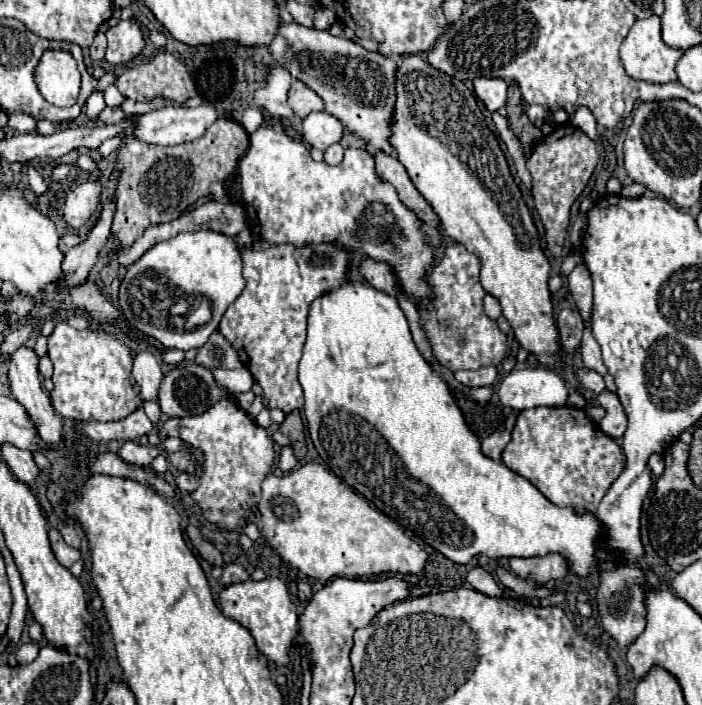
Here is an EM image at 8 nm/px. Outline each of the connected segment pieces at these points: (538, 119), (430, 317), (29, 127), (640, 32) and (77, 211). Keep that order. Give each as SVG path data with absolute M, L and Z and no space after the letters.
M527 105L525 106L525 109L526 109L526 114L529 117L529 119L532 122L534 122L536 125L541 124L543 120L549 114L548 110L546 110L544 106Z
M450 244L444 258L434 266L428 282L436 290L434 302L422 302L428 310L422 310L422 326L428 334L436 360L456 372L456 370L478 370L482 366L498 366L506 356L506 336L498 330L496 322L484 314L482 300L486 296L478 280L480 260L468 252L462 244Z
M14 112L14 114L8 114L8 126L16 132L34 132L36 130L36 120L32 116Z
M650 16L646 20L636 20L634 26L630 28L622 48L620 48L620 56L626 68L626 74L632 76L634 80L646 80L652 84L666 84L666 82L676 82L676 64L682 58L682 50L670 48L662 42L660 38L660 18L658 16Z
M88 180L78 188L70 190L62 204L64 222L70 228L82 228L92 218L92 214L100 208L100 192L102 192L102 184L94 180Z

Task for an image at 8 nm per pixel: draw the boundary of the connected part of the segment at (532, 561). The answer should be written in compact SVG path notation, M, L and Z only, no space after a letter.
M560 554L534 556L534 558L510 558L510 572L520 578L530 578L536 584L546 584L568 574L566 560Z

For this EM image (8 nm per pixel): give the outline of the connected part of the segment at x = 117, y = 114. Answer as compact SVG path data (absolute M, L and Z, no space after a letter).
M104 108L102 112L100 112L100 116L98 116L98 120L102 122L102 124L116 124L116 122L120 122L120 120L124 120L126 116L124 116L124 112L122 112L122 108Z

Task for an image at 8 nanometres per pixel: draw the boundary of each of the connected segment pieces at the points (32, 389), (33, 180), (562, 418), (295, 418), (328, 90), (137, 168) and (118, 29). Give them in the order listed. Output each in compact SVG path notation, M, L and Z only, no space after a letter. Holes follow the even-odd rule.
M22 346L18 348L8 362L8 376L10 376L10 384L12 384L12 396L26 408L26 412L30 414L30 418L34 418L34 426L38 426L38 436L40 440L50 446L50 448L58 448L64 446L64 432L62 432L62 420L56 418L56 412L52 408L50 402L50 394L46 390L42 390L40 384L40 374L38 374L38 356L34 350Z
M30 166L30 174L28 174L28 178L30 178L30 188L34 190L36 196L50 194L50 182L46 182L44 178L40 178L38 172L34 170L34 166Z
M570 406L530 408L518 414L512 440L502 452L502 462L530 480L552 504L596 512L600 500L624 470L624 452L610 436L598 430L584 410Z
M294 410L286 416L286 420L280 424L280 432L290 438L296 458L302 458L306 454L306 436L304 436L304 426L302 426L302 418L300 418L298 410Z
M284 24L278 28L272 44L268 46L272 56L298 80L310 86L326 104L326 110L342 120L350 132L366 140L368 146L392 152L388 142L390 118L396 102L394 70L396 64L388 56L368 52L360 44L334 38L326 30L310 30L300 24Z
M216 120L202 138L182 146L148 146L144 142L126 140L120 146L116 168L120 172L114 192L116 214L112 232L122 246L130 246L146 226L158 222L170 222L178 218L188 206L200 198L220 200L224 196L226 182L236 172L238 160L248 150L248 132L234 120ZM218 188L218 190L216 190Z
M120 20L118 26L110 28L106 32L108 38L108 50L106 50L106 62L114 68L128 64L144 50L144 34L142 28L136 24L136 20Z

